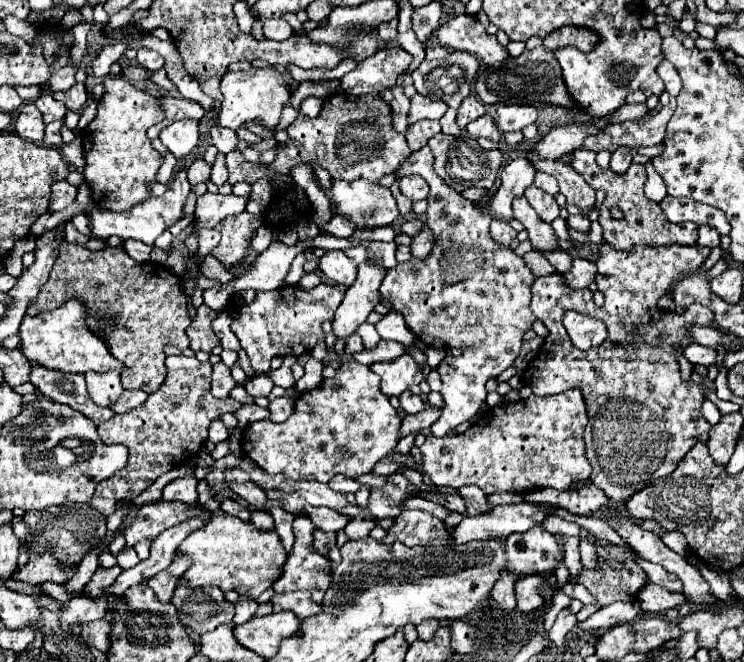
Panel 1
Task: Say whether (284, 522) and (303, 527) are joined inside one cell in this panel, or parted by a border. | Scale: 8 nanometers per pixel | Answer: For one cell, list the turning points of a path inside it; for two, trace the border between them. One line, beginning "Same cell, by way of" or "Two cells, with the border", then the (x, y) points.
Two cells, with the border (289, 553), (292, 551), (295, 542), (295, 536), (293, 533), (293, 523), (295, 520), (295, 515)

